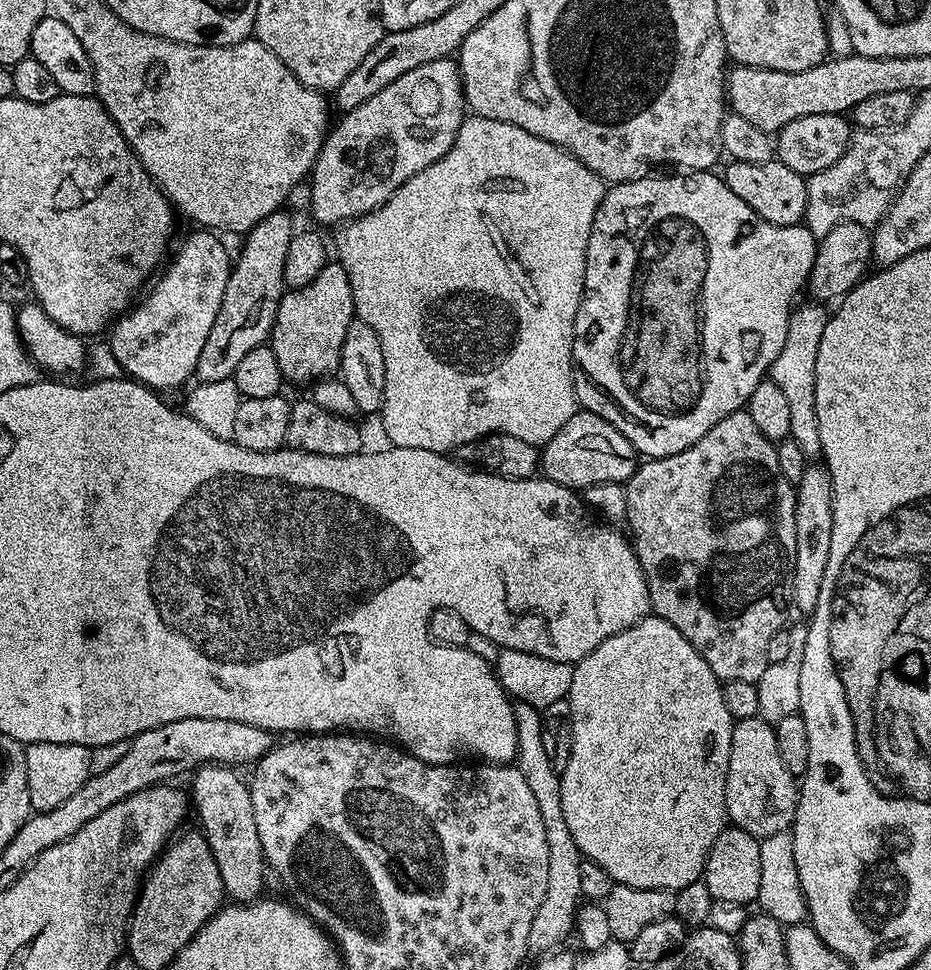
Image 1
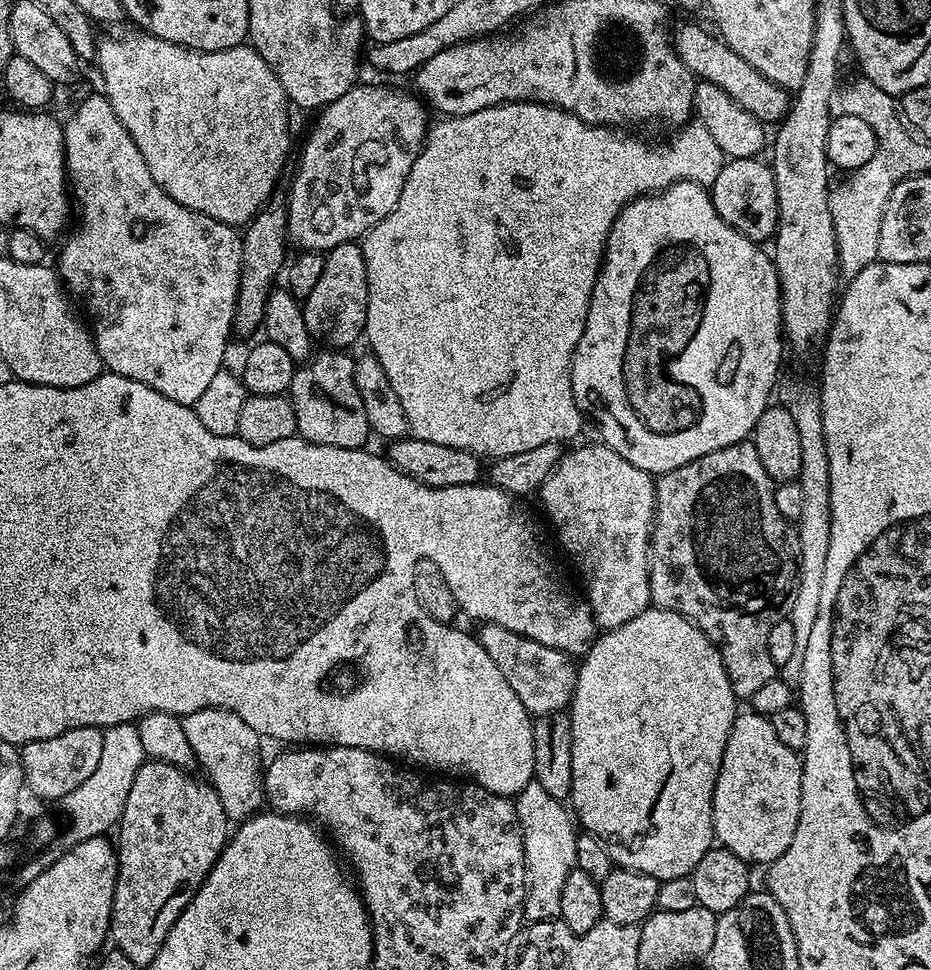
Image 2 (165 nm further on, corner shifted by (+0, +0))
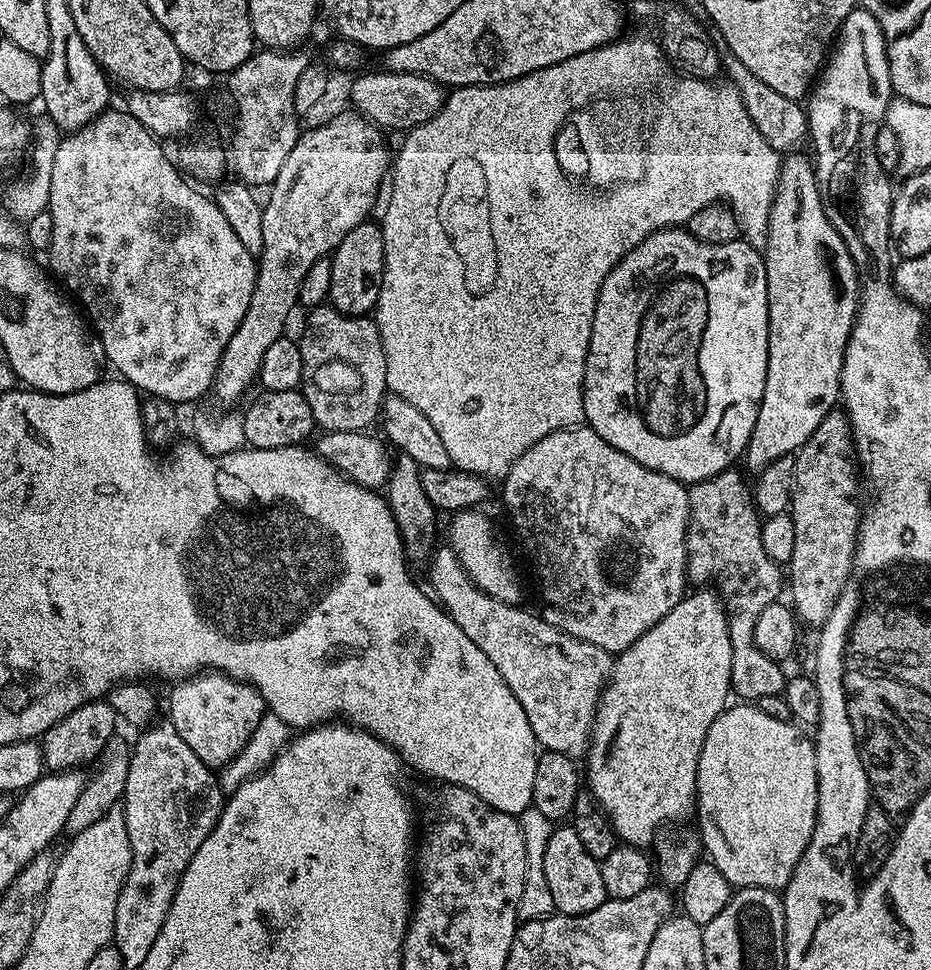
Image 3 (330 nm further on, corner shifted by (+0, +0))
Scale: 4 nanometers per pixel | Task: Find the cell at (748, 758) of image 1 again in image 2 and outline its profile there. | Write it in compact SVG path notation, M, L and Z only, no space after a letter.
M753 710L741 711L730 730L730 738L726 738L722 766L718 770L718 778L712 791L712 825L719 847L738 854L738 858L752 866L767 866L778 859L790 846L794 830L798 830L803 773L801 757L794 750L790 750L790 746L781 742L778 734L774 734L771 719L760 716Z

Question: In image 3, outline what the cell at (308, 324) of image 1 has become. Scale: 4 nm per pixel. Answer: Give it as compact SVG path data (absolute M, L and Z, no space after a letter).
M365 222L354 226L354 230L350 230L331 253L330 259L332 269L328 300L331 307L347 316L368 316L376 307L384 281L384 239L379 223Z

